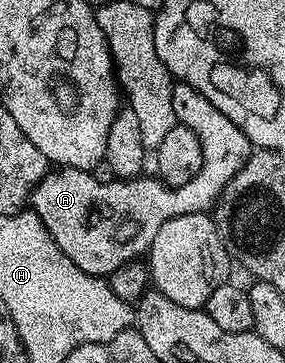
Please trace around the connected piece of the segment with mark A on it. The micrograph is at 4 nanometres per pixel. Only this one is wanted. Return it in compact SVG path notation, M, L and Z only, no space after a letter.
M184 83L173 86L172 106L174 119L178 125L186 125L195 131L195 139L203 147L203 163L199 175L191 183L176 187L161 187L157 197L133 197L134 182L116 179L109 183L99 183L92 172L84 169L54 168L33 188L32 212L37 213L55 243L83 271L92 277L108 278L117 268L132 262L133 217L149 235L159 231L167 219L192 213L209 213L221 199L221 192L227 183L247 163L251 146L247 135L238 125L231 123L215 103L210 103L204 95L199 95L195 87Z

